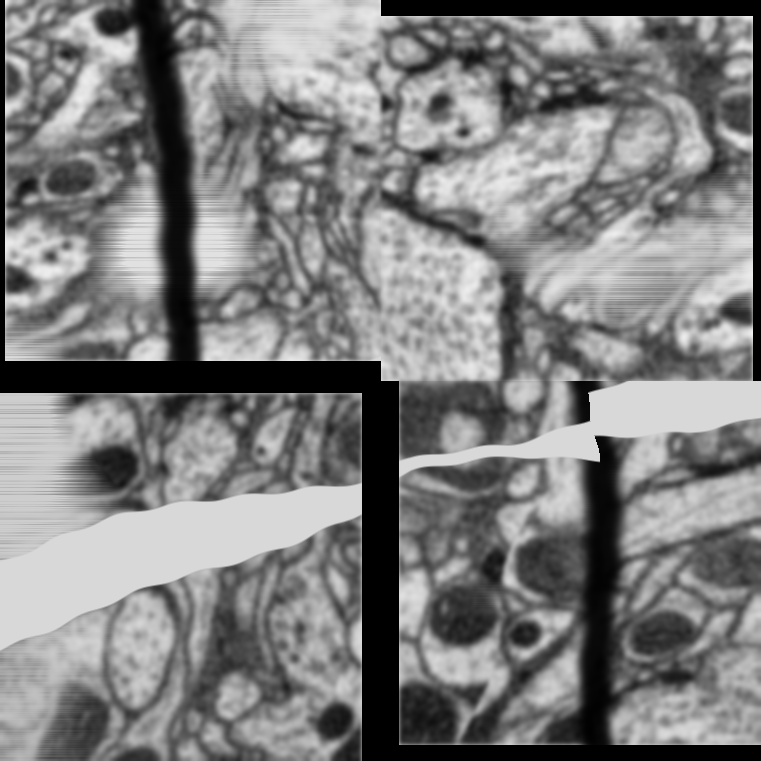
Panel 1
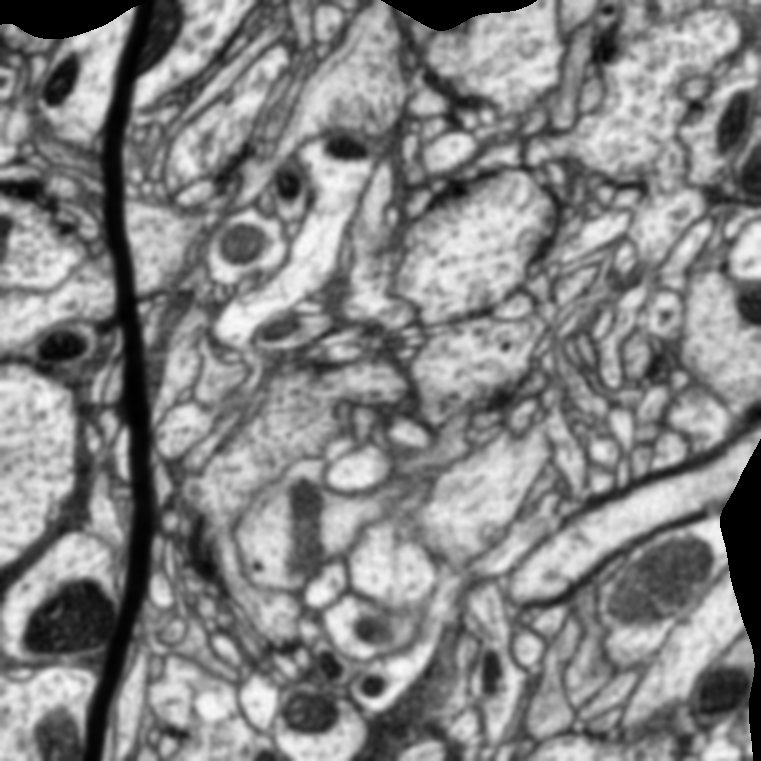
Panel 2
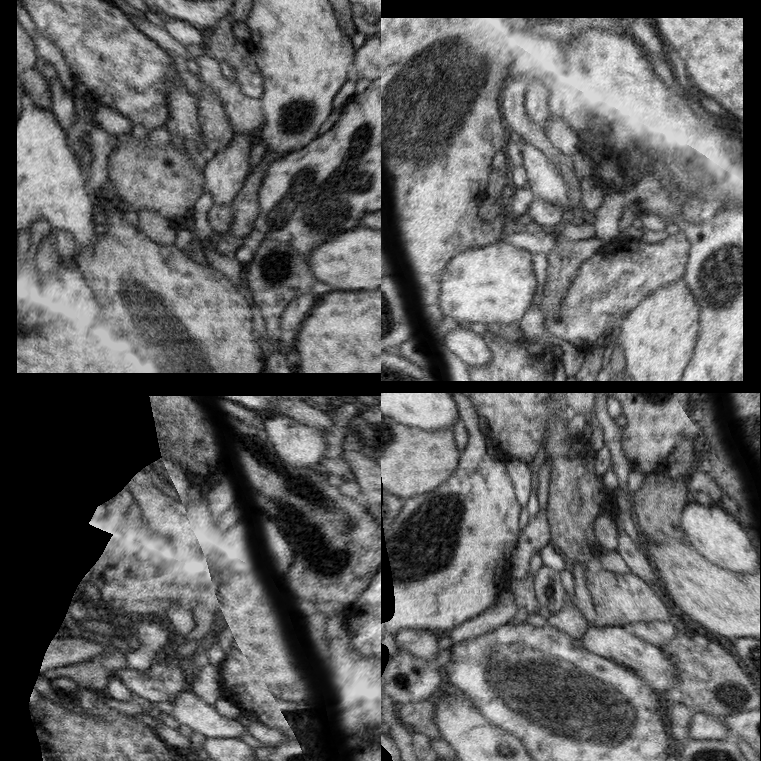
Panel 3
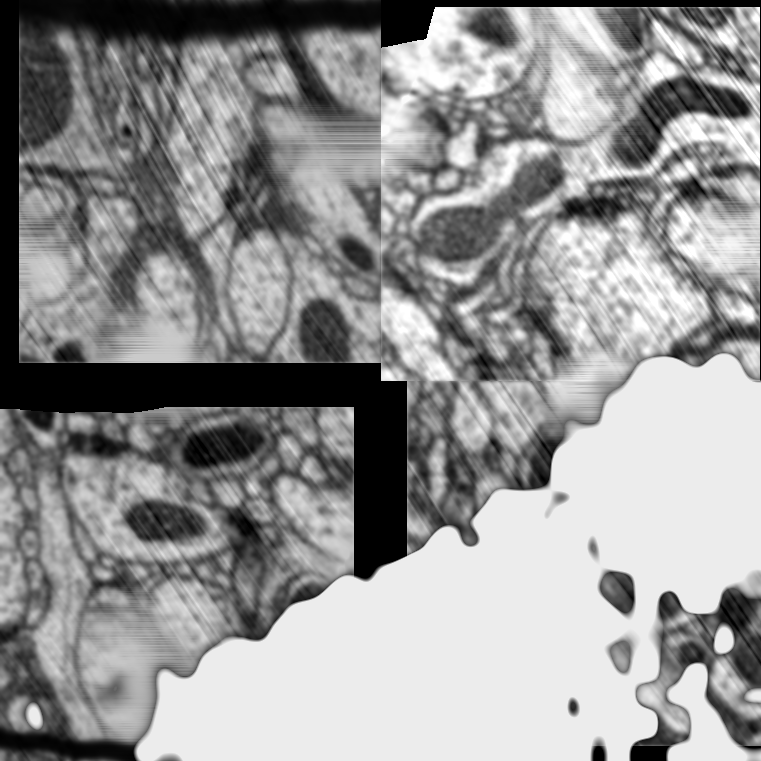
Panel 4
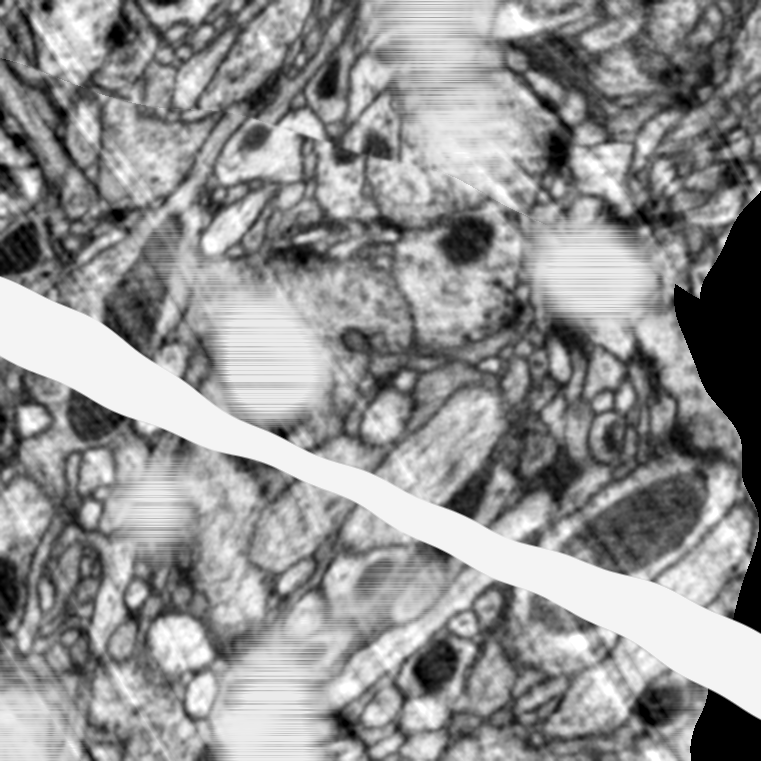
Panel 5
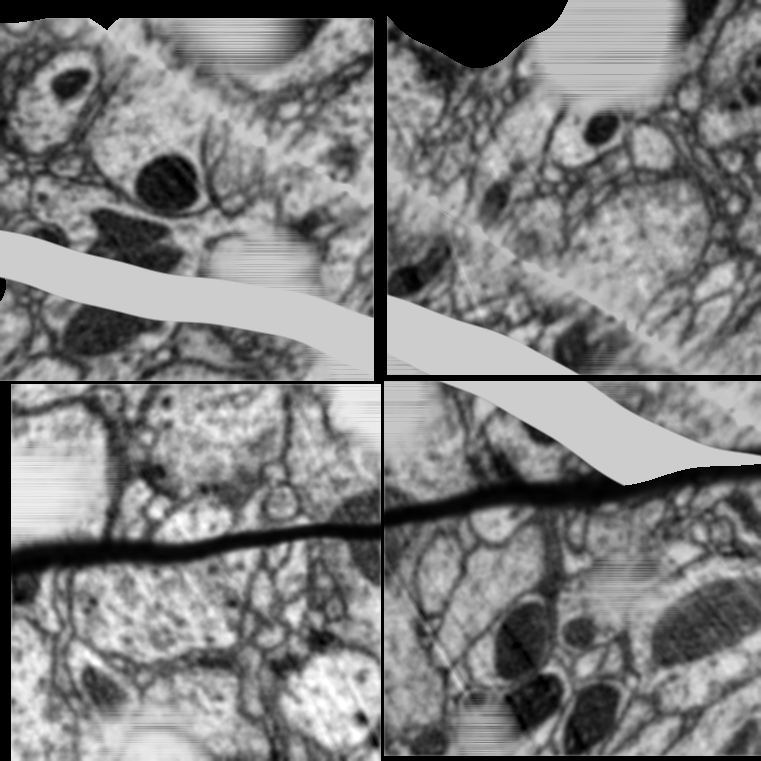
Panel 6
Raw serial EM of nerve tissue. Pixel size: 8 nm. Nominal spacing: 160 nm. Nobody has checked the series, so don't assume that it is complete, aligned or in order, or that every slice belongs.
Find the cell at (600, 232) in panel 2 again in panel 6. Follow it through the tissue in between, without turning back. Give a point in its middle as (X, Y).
(721, 277)

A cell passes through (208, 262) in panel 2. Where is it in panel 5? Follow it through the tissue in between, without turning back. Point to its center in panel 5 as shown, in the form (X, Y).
(264, 143)

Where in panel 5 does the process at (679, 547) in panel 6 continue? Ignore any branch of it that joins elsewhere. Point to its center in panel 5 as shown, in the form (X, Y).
(361, 669)

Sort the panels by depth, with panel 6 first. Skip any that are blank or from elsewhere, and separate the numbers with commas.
6, 3, 5, 2, 1, 4

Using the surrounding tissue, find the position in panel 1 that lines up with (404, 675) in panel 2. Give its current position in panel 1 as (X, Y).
(556, 622)

